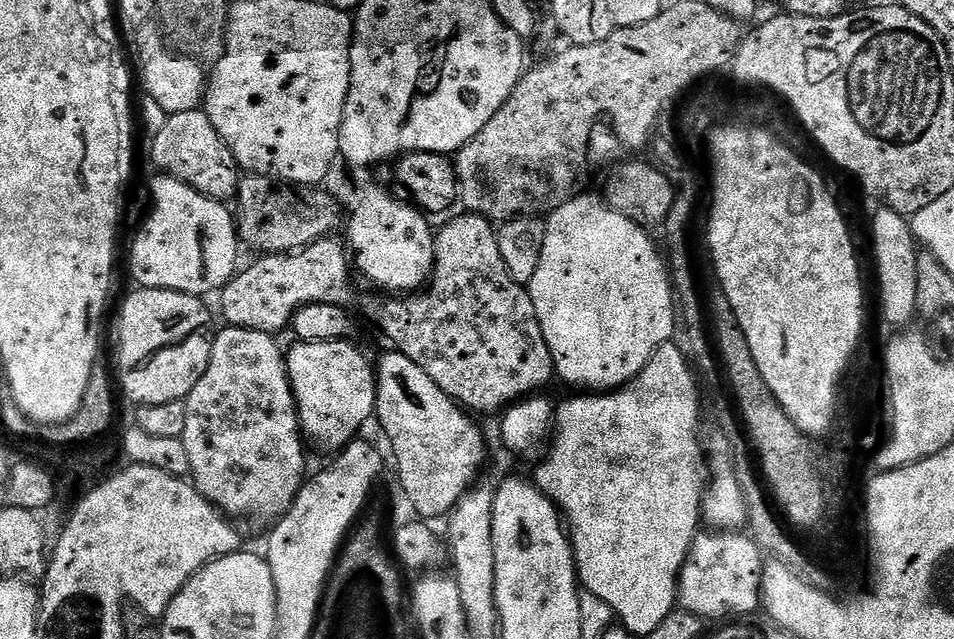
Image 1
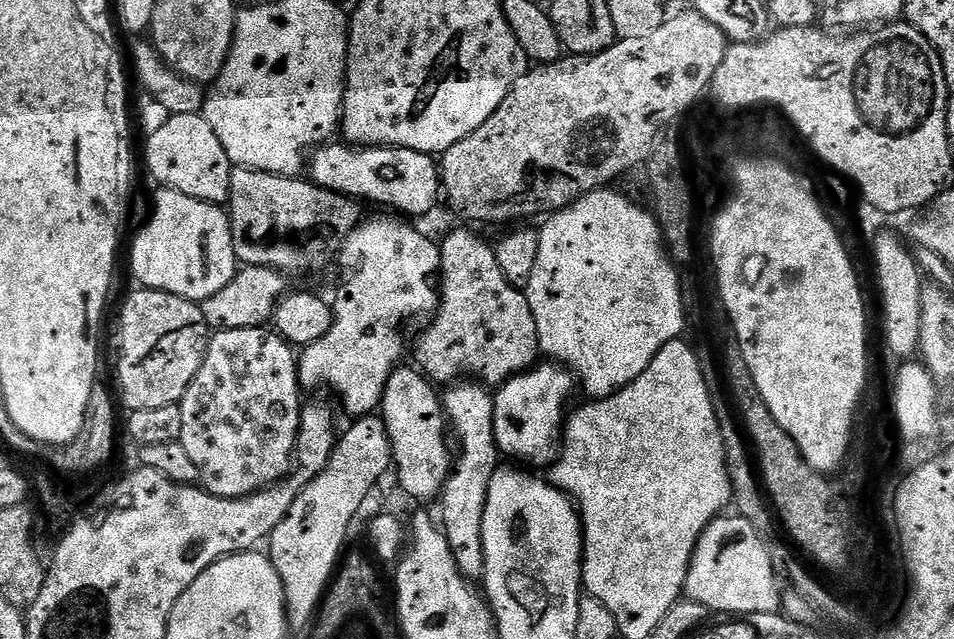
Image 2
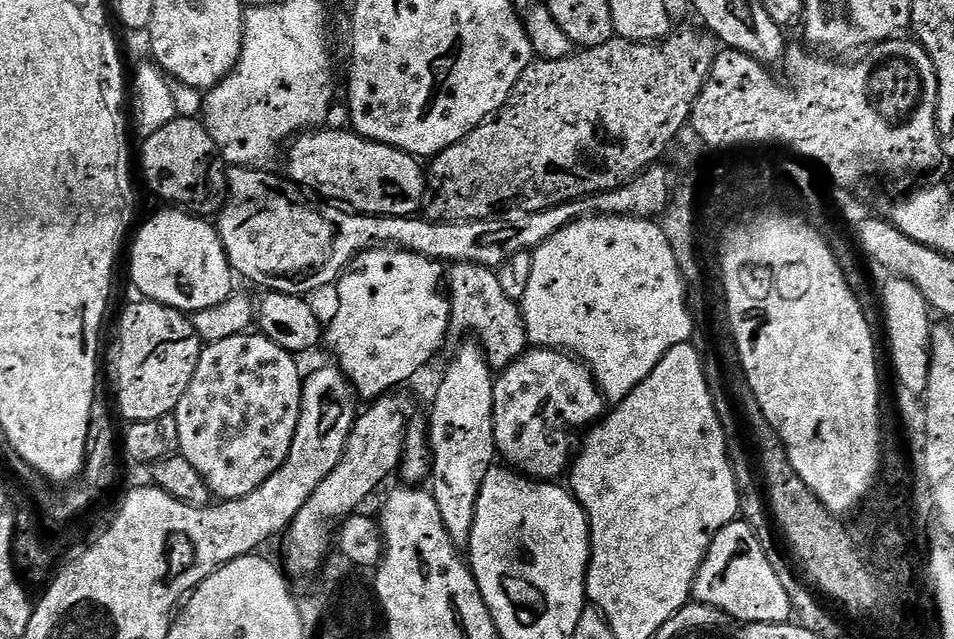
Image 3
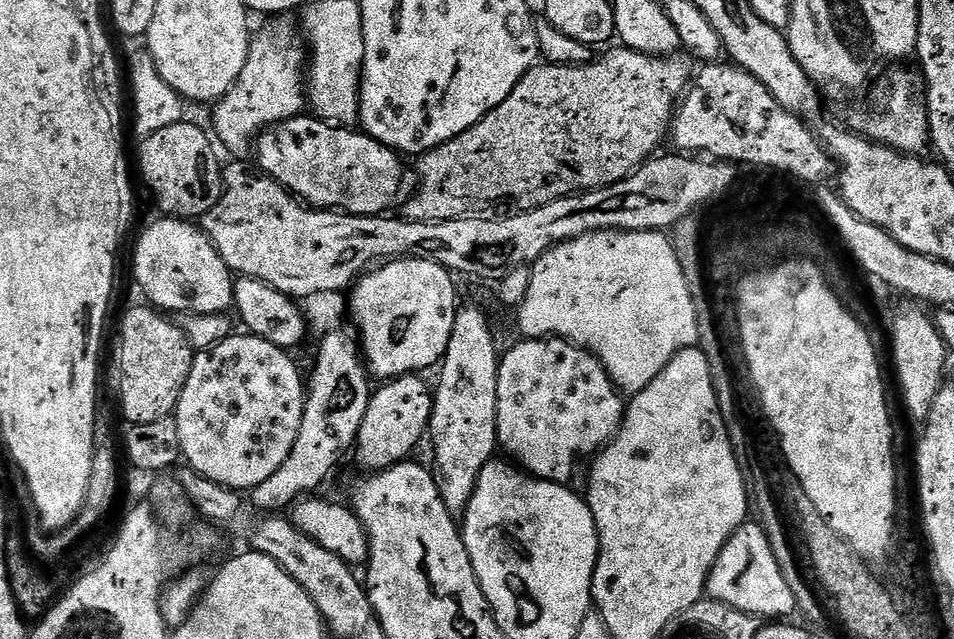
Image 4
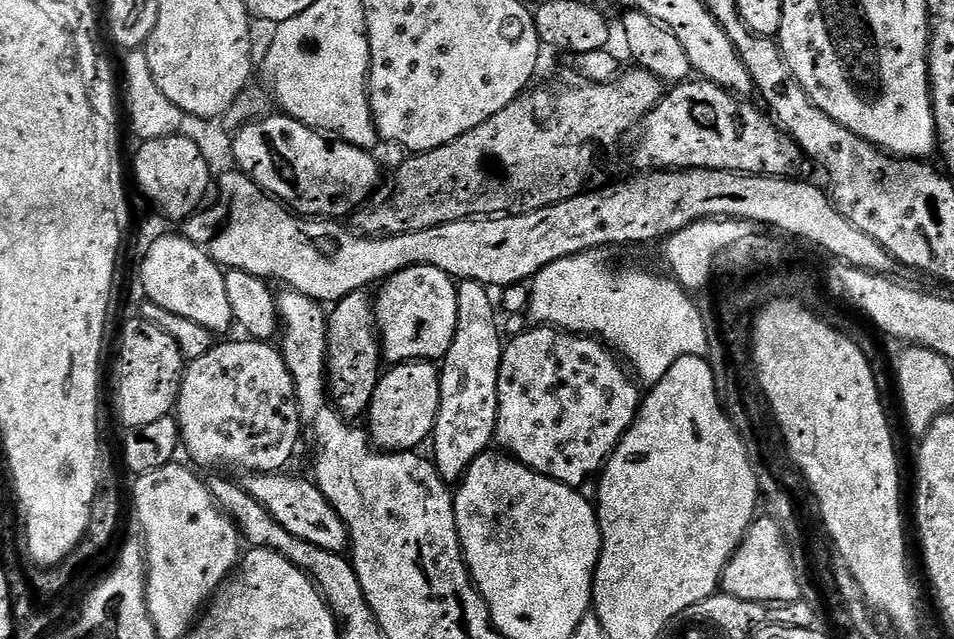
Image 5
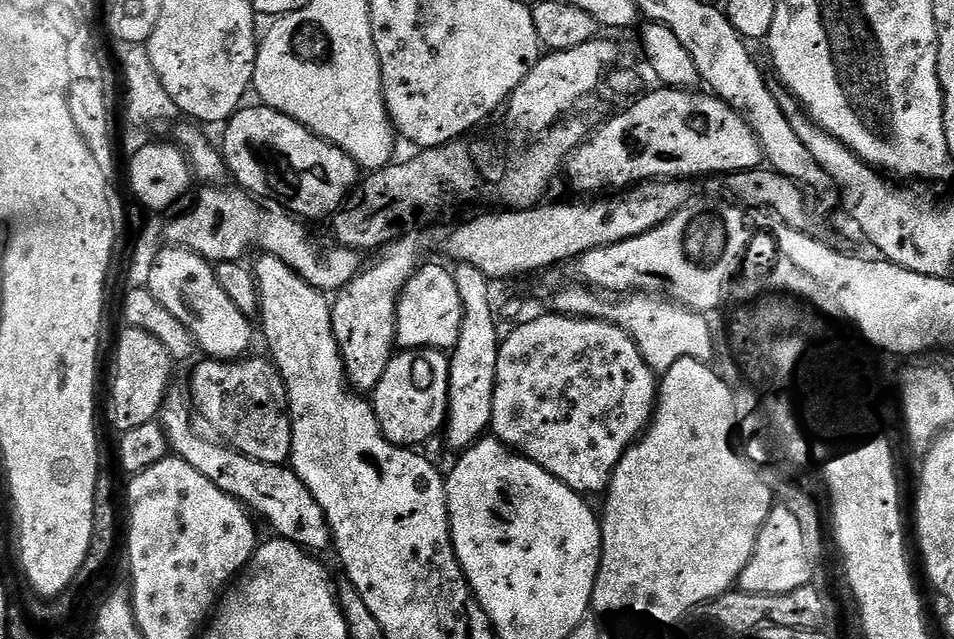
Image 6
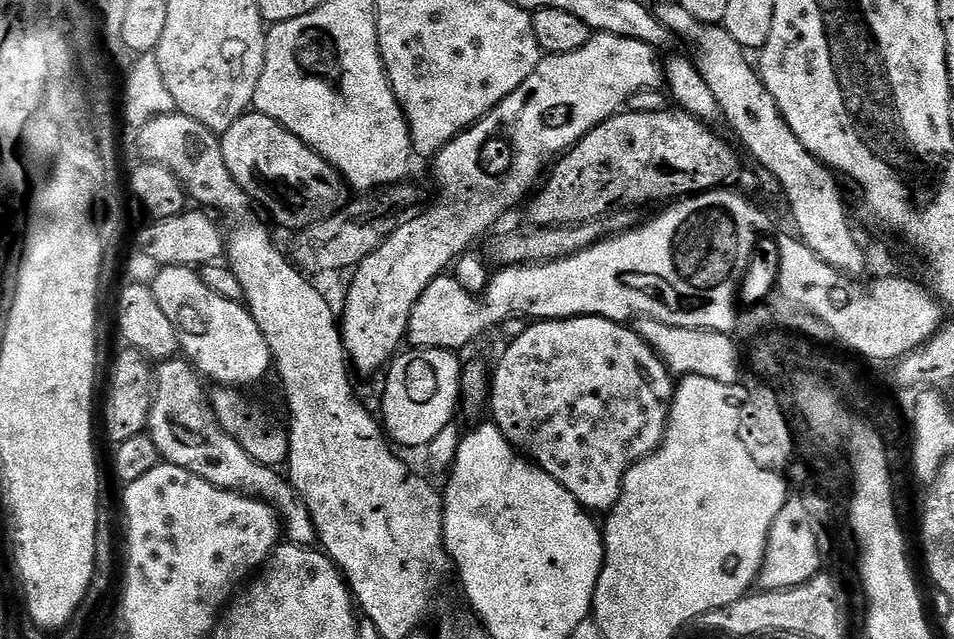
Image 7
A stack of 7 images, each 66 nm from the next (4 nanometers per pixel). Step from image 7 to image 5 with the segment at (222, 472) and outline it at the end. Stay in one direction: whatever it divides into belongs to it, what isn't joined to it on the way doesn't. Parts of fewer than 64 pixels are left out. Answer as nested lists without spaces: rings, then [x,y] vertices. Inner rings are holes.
[[[253,472],[243,477],[242,483],[244,489],[250,493],[258,502],[262,502],[262,506],[266,506],[266,510],[270,510],[270,514],[274,514],[274,518],[278,522],[278,526],[283,526],[285,530],[290,530],[290,534],[294,534],[294,538],[302,538],[302,542],[311,542],[313,546],[322,546],[322,550],[330,550],[331,552],[339,552],[341,554],[347,553],[350,548],[350,541],[348,538],[348,526],[342,522],[342,518],[337,512],[333,510],[328,504],[328,499],[322,494],[322,490],[311,479],[303,480],[300,476],[284,476],[288,474],[281,474],[280,472]]]

